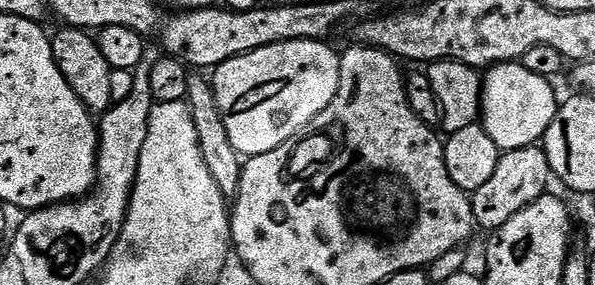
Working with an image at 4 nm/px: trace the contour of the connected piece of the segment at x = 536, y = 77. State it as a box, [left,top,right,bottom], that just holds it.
[481,61,561,151]

